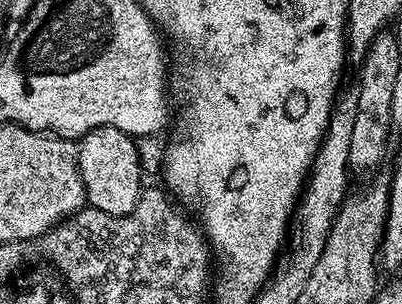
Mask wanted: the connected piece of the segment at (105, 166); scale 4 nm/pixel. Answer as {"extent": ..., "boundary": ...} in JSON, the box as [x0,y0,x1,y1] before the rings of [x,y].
{"extent":[77,127,144,215],"boundary":[[[97,127],[77,140],[78,168],[86,190],[86,203],[89,206],[113,215],[127,215],[132,211],[144,186],[142,159],[138,156],[138,147],[134,143],[137,143],[135,136],[124,133],[115,127]]]}

